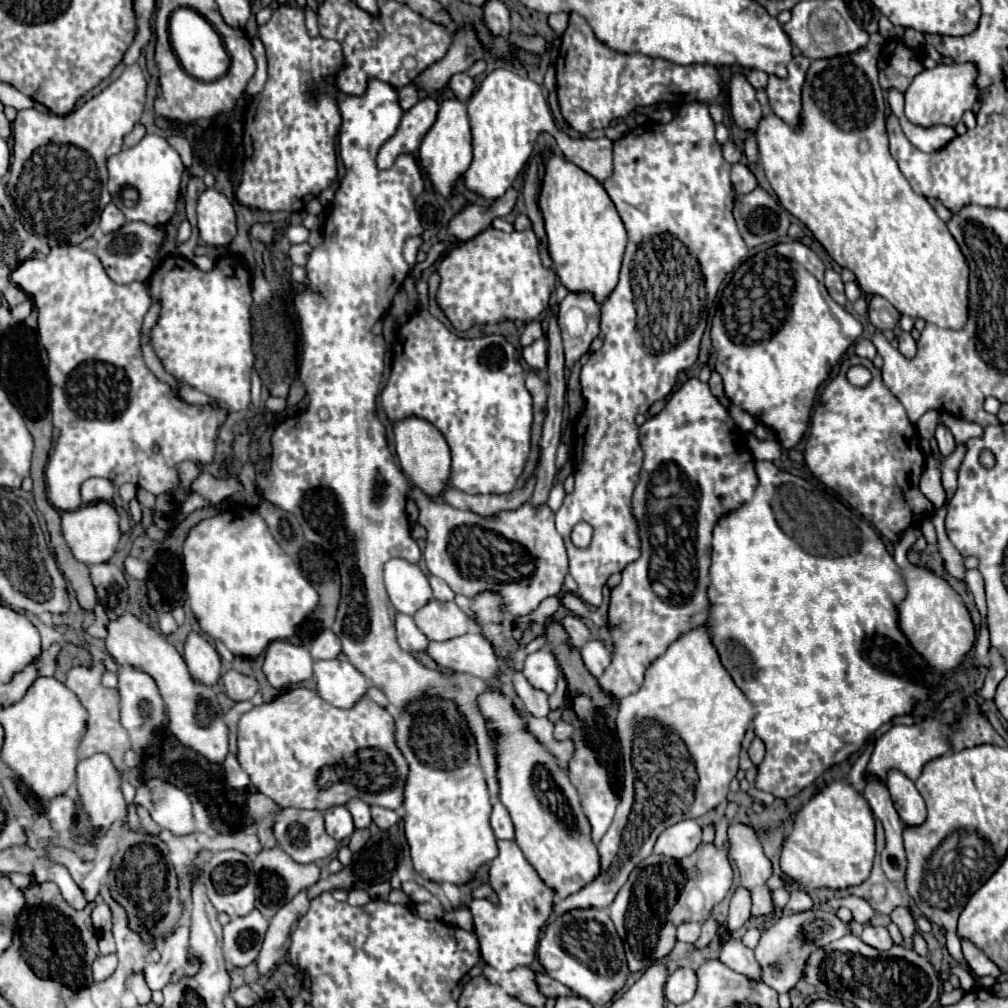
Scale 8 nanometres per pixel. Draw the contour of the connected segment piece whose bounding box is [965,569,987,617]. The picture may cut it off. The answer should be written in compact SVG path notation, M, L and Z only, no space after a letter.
M967 569L965 571L965 583L969 587L969 591L973 593L975 597L975 603L977 603L977 609L979 613L985 617L987 613L987 605L985 605L985 591L983 591L983 577L979 573L979 569Z

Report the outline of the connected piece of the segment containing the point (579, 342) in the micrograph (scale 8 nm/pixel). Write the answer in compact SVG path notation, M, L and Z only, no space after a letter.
M567 293L559 307L559 329L565 345L565 367L573 365L589 351L591 341L599 335L601 305L591 293Z

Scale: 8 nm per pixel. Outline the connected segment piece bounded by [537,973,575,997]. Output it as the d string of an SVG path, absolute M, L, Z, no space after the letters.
M541 973L537 975L537 983L539 983L539 989L541 989L541 993L545 997L573 997L575 995L563 983L559 983L559 981L555 981L555 979L547 977L547 975L541 975Z

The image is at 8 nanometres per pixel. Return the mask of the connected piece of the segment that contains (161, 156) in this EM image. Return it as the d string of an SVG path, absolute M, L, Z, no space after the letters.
M145 135L135 147L123 149L109 157L109 193L113 203L123 211L127 221L143 221L147 225L165 225L177 207L181 175L185 171L179 153L159 135Z

